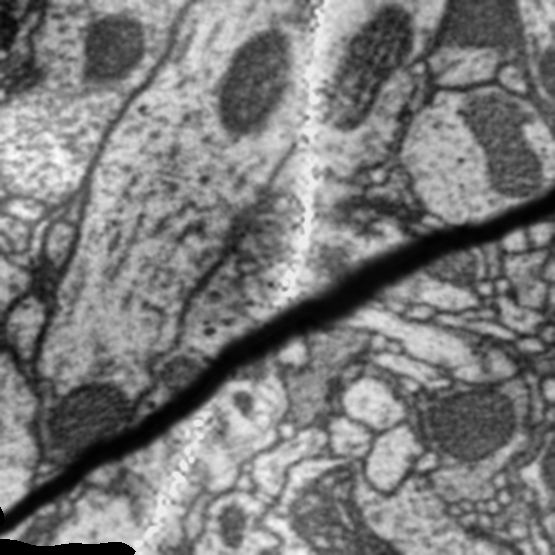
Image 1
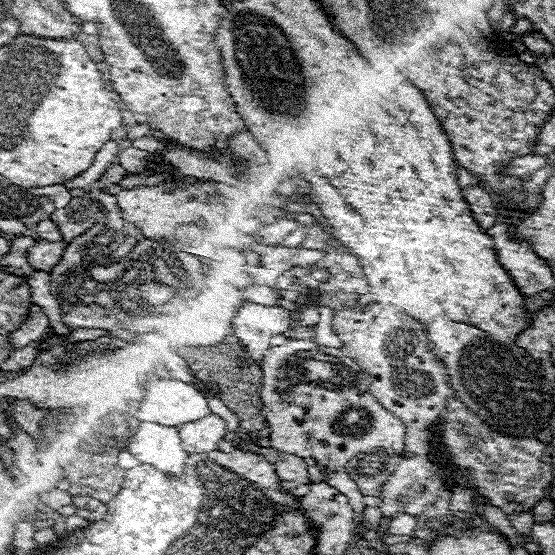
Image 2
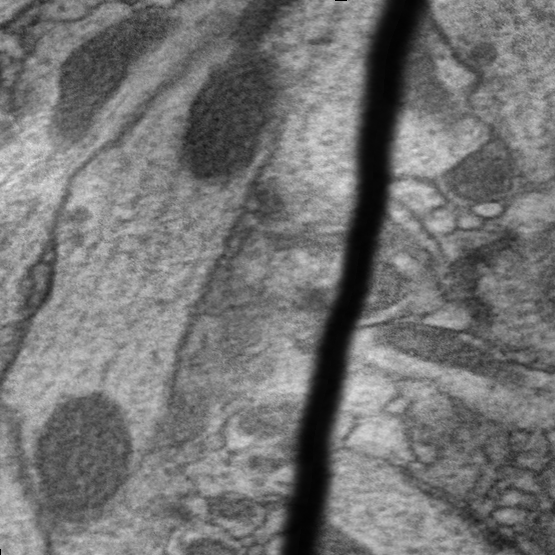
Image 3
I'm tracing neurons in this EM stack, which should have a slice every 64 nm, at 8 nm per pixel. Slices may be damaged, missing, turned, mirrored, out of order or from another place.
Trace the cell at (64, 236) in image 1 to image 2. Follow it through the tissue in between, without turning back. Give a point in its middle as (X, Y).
(482, 204)

